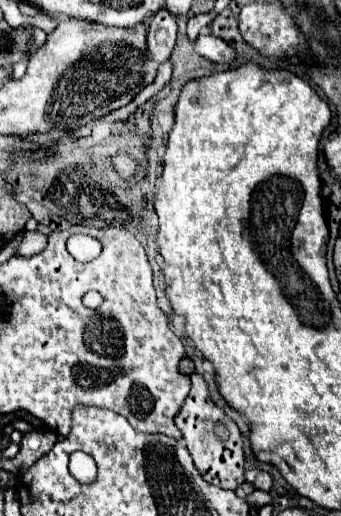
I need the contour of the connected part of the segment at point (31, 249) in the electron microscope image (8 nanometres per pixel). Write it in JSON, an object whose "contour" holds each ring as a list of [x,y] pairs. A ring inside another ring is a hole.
{"contour":[[[27,231],[17,253],[21,255],[37,255],[41,249],[45,249],[47,245],[47,235],[39,233],[39,231]]]}

